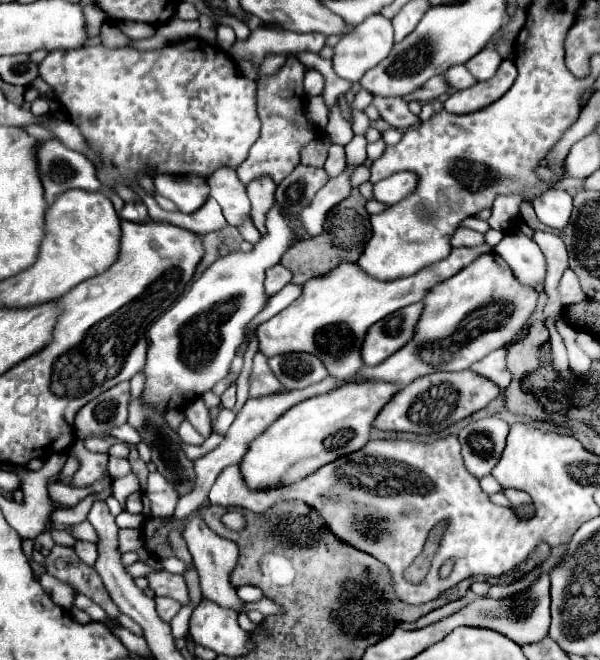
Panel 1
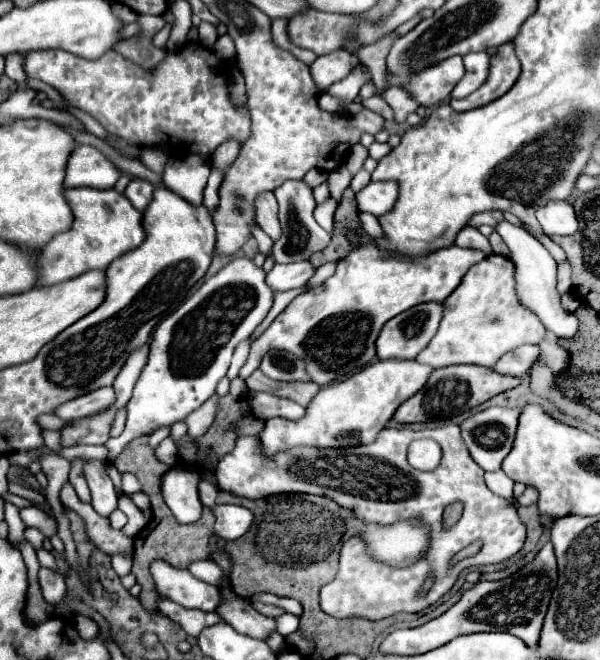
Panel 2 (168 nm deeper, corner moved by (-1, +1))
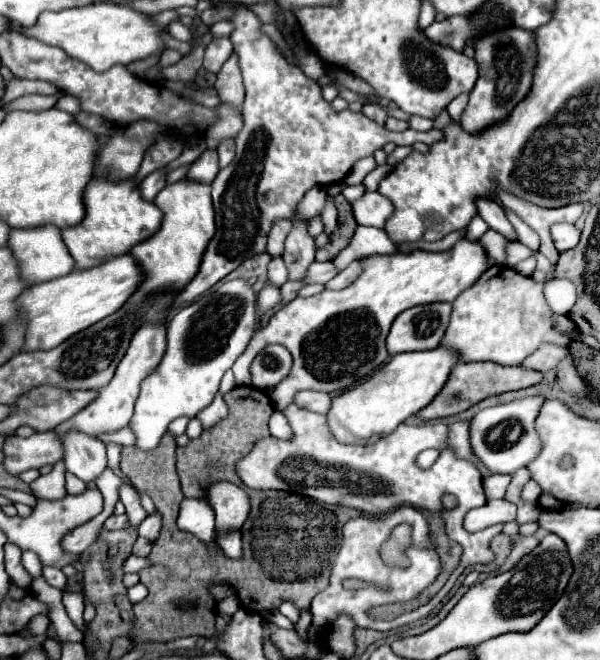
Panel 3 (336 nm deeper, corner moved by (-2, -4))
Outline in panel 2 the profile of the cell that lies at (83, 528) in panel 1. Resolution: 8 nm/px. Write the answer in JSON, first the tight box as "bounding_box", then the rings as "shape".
{"bounding_box":[152,559,220,611],"shape":[[[162,559],[152,561],[152,575],[158,593],[184,607],[214,611],[220,603],[220,593],[214,585],[208,585],[190,571],[176,569]]]}

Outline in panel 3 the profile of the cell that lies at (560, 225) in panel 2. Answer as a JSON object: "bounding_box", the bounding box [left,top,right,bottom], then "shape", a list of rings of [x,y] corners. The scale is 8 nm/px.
{"bounding_box":[551,224,579,252],"shape":[[[555,224],[551,228],[551,236],[553,236],[553,244],[559,252],[569,250],[577,244],[579,240],[579,230],[573,224]]]}

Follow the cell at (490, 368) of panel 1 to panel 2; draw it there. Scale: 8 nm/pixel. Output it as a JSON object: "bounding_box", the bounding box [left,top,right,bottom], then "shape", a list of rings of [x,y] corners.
{"bounding_box":[492,345,540,377],"shape":[[[520,345],[508,353],[504,353],[496,365],[492,367],[498,373],[504,375],[512,375],[512,377],[522,377],[526,375],[528,367],[540,357],[540,349],[538,345]]]}

